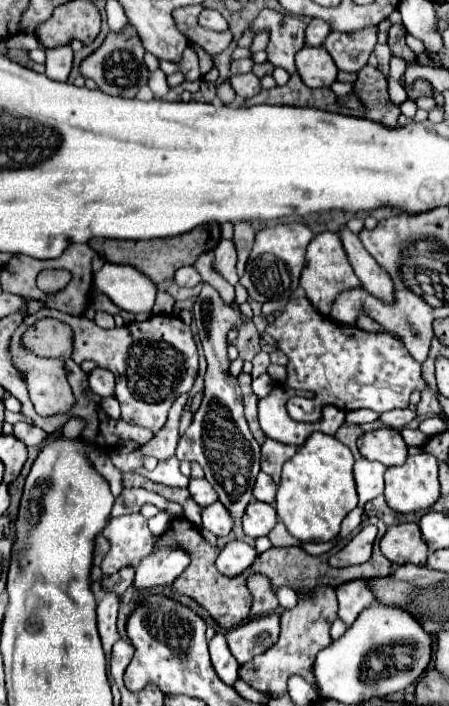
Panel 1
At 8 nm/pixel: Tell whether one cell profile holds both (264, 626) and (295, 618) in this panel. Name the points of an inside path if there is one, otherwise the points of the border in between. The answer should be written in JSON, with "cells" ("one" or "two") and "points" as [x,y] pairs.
{"cells":"two","points":[[240,665],[246,664],[255,656],[263,654],[263,652],[266,652],[271,646],[275,645],[280,636],[280,612]]}

